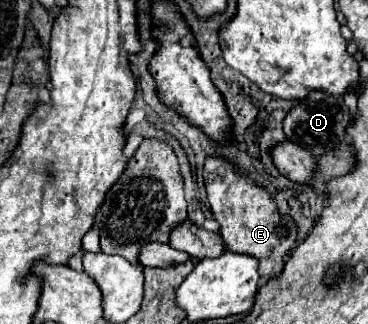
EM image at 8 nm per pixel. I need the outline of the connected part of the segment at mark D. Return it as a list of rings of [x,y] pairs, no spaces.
[[[314,90],[304,100],[298,100],[284,118],[284,134],[290,142],[306,148],[314,158],[342,146],[346,138],[346,128],[352,122],[352,114],[344,104],[342,96]]]

